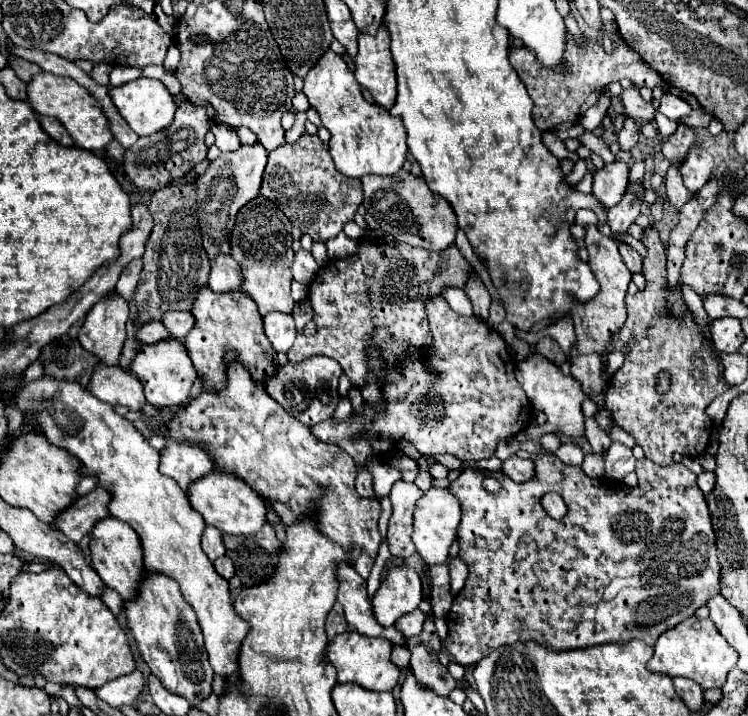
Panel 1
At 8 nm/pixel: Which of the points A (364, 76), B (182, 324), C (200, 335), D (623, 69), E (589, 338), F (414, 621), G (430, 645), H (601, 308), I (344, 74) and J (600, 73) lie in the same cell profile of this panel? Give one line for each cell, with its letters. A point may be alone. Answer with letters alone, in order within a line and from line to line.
A
B
C
D J
E H
F
G
I

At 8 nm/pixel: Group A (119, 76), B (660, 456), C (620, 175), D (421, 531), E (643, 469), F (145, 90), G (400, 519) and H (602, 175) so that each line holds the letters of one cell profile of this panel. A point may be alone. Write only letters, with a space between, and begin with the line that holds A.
A
B
C H
D
E
F
G

